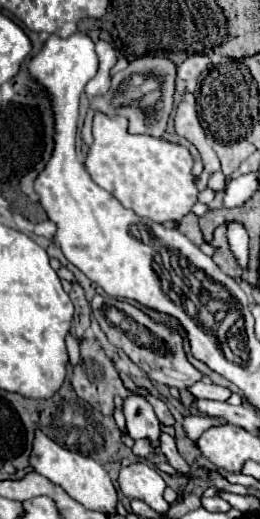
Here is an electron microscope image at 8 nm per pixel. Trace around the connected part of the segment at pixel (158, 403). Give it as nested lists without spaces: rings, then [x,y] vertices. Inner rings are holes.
[[[145,395],[145,399],[147,399],[147,401],[153,405],[153,409],[155,409],[155,415],[159,417],[159,421],[161,421],[163,425],[167,425],[167,427],[175,425],[175,419],[173,419],[171,411],[167,409],[167,405],[165,405],[161,399],[157,399],[157,397],[153,397],[153,395]]]

